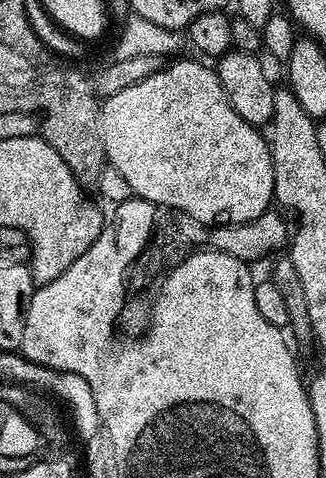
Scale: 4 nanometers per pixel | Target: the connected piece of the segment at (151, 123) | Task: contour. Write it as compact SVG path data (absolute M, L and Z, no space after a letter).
M178 58L167 63L148 78L136 82L136 86L128 86L128 90L120 90L120 94L112 94L101 101L98 122L102 130L103 150L106 151L109 167L120 170L120 174L124 174L128 186L132 186L137 199L146 200L159 209L173 208L175 212L186 213L191 221L199 220L202 224L227 224L227 226L247 224L248 221L263 216L274 200L274 163L270 157L270 145L267 137L263 133L261 136L258 133L261 131L255 125L244 122L244 118L240 118L240 114L236 114L232 102L228 102L228 98L220 86L217 71L211 65L209 68L208 65L201 64L201 62L206 63L201 59L198 59L199 61L182 59Z

